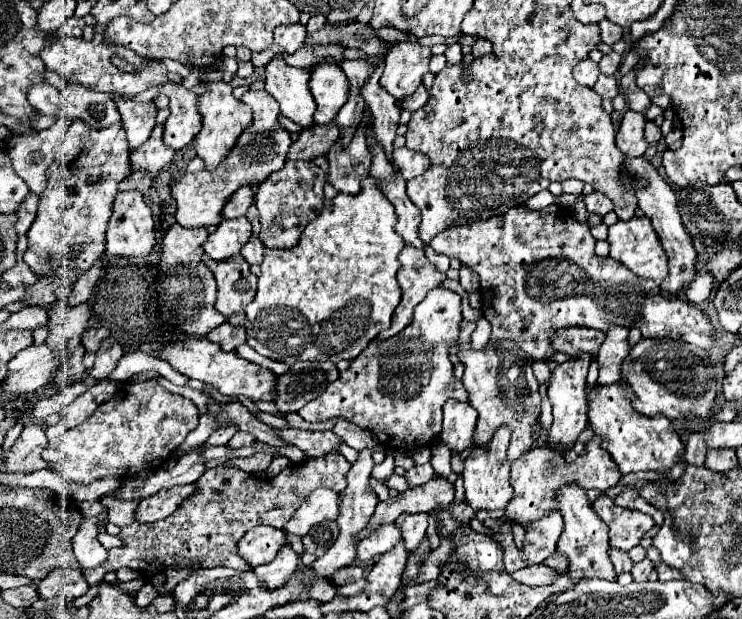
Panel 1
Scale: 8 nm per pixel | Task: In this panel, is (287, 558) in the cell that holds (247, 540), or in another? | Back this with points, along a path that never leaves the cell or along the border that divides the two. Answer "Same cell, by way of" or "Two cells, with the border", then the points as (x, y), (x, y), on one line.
Two cells, with the border (254, 568), (258, 567), (259, 565), (264, 565), (273, 561), (273, 559), (277, 556), (279, 549), (281, 549), (282, 546), (288, 544)

